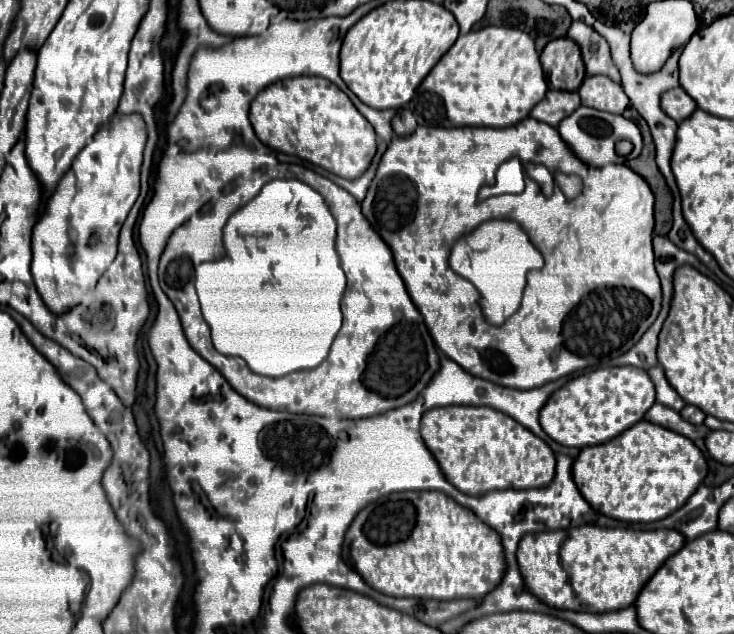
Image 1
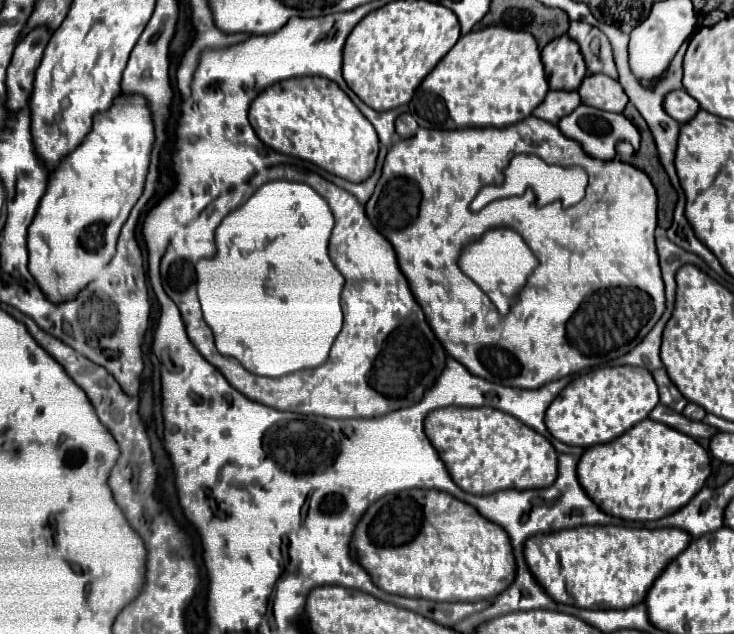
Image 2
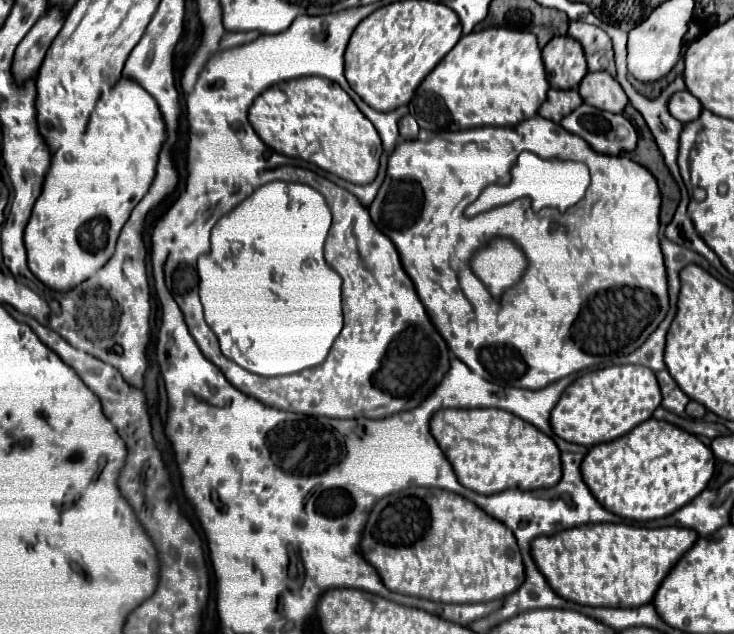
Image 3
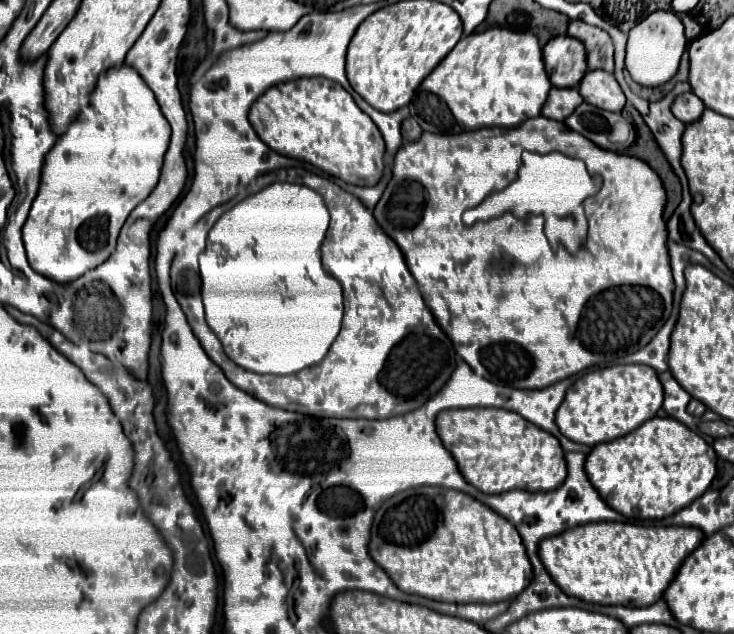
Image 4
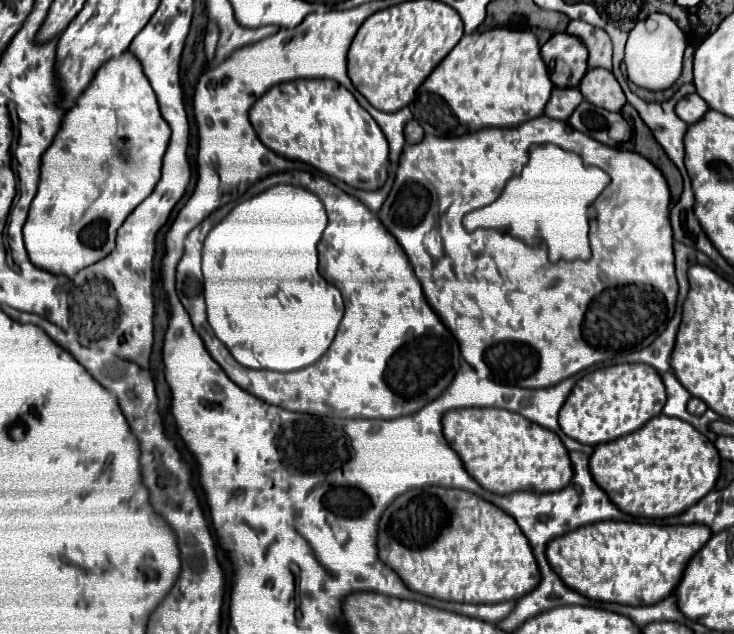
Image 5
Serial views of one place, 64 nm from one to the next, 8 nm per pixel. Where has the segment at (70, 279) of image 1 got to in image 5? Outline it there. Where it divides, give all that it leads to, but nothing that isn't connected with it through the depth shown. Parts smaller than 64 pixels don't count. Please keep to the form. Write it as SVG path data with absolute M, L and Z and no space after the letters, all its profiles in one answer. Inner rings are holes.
M130 54L108 60L92 88L76 102L76 108L62 118L60 130L52 146L42 156L42 172L38 194L32 200L28 220L24 224L24 244L30 262L50 274L74 276L82 268L96 264L114 250L116 232L126 216L154 190L160 180L162 156L170 140L170 126L158 110L158 102L140 62Z

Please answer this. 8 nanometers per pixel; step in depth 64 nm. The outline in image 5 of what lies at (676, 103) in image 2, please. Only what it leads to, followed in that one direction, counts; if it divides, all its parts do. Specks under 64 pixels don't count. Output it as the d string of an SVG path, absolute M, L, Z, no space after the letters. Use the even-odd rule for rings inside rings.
M688 94L676 104L674 110L678 118L682 118L686 124L694 124L696 120L700 120L700 116L704 116L704 112L708 110L708 104L698 94Z

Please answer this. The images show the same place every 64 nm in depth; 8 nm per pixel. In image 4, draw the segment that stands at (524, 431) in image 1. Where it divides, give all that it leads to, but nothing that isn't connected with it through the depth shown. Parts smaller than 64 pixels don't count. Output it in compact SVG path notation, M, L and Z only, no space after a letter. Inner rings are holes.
M466 408L466 410L442 410L436 416L436 432L444 448L452 454L460 474L468 484L486 494L500 494L514 488L520 490L554 490L566 478L566 460L558 440L538 426L532 426L520 414L500 408Z

